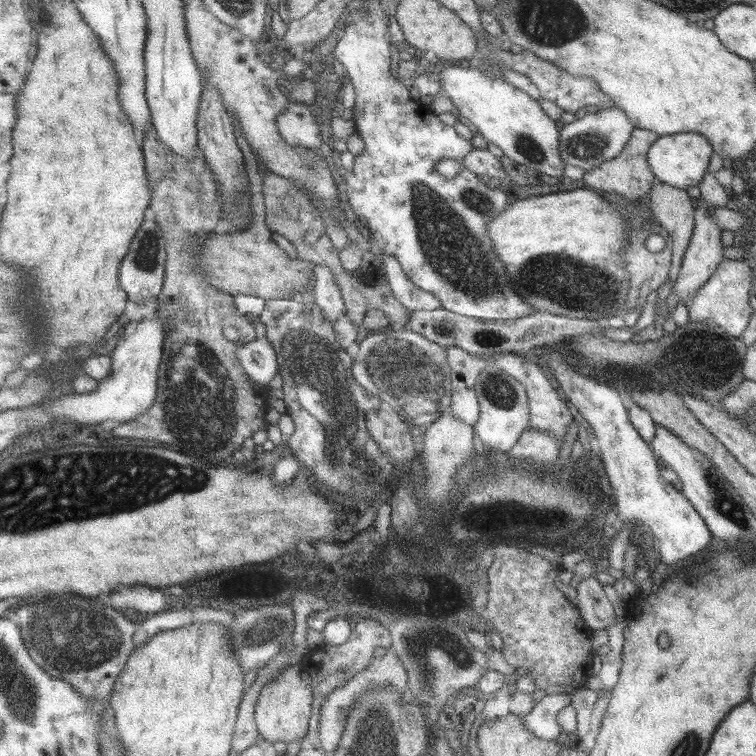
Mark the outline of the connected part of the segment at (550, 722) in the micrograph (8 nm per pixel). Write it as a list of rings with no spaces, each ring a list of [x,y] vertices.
[[[567,693],[545,694],[536,703],[524,716],[523,722],[535,735],[544,737],[558,735],[560,728],[556,724],[557,713],[570,705],[570,695]]]

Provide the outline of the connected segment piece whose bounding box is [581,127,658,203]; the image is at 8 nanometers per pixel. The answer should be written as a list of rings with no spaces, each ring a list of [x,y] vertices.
[[[634,127],[621,152],[615,158],[599,164],[592,170],[585,171],[581,185],[622,203],[637,202],[637,200],[645,198],[651,190],[651,182],[655,180],[649,170],[647,153],[651,143],[655,142],[657,137],[658,134],[655,131]]]

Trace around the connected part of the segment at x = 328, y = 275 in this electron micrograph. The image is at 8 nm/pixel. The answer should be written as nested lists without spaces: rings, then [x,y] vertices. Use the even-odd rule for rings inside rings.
[[[317,265],[314,276],[316,281],[312,289],[316,304],[325,312],[325,318],[335,324],[339,318],[348,314],[347,304],[338,280],[335,278],[332,268],[328,266]]]

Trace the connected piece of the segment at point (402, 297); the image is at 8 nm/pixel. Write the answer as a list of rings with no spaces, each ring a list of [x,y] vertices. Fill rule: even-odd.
[[[382,253],[387,279],[395,296],[405,308],[412,312],[423,310],[439,310],[443,308],[441,301],[429,291],[417,286],[406,273],[402,262],[392,254]]]

